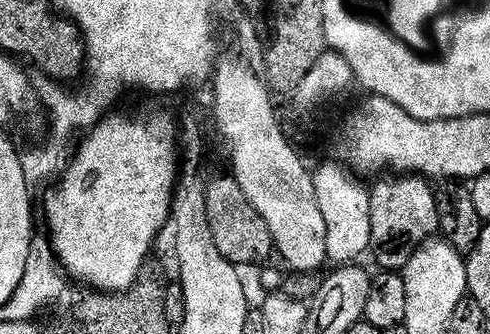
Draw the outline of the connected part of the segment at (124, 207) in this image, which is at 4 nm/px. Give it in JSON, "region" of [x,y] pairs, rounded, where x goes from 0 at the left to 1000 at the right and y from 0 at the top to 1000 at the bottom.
{"region":[[[320,335],[314,347],[300,350],[296,362],[269,359],[263,347],[231,344],[216,344],[210,359],[180,389],[171,410],[176,419],[169,422],[171,416],[167,416],[155,434],[141,503],[135,506],[129,536],[116,554],[127,551],[92,599],[92,635],[100,644],[96,695],[106,716],[110,760],[122,781],[127,805],[143,829],[149,823],[159,838],[159,853],[180,856],[210,877],[253,880],[269,862],[278,835],[284,832],[288,802],[306,775],[322,722],[329,680],[349,656],[357,566],[365,548],[365,371],[359,371],[337,335]]]}

